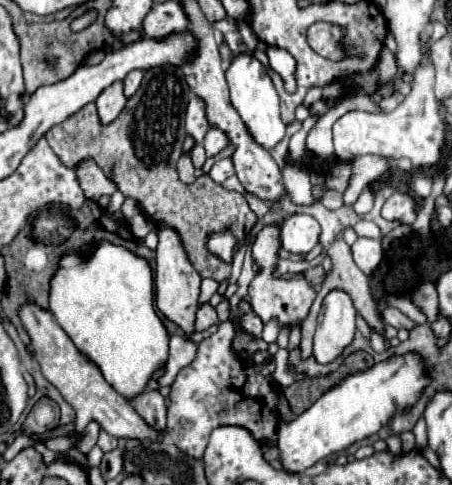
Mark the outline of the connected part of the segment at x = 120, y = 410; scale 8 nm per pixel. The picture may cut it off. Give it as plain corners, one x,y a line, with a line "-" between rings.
27,302
19,308
19,320
31,338
31,346
35,350
35,358
41,366
43,376
75,408
75,412
77,412
75,432
81,434
85,430
85,426
91,420
95,420
101,424
101,428
105,432
109,432
115,438
123,438
123,436
125,438
139,438
139,440
145,440
149,436
159,438
159,432
153,430
151,426
147,426
145,420
135,412
135,408
105,382
105,378
103,378
101,370
95,366
95,362
91,362
83,352
79,352
75,348
71,338
57,324
55,316
49,310
35,306
35,302

